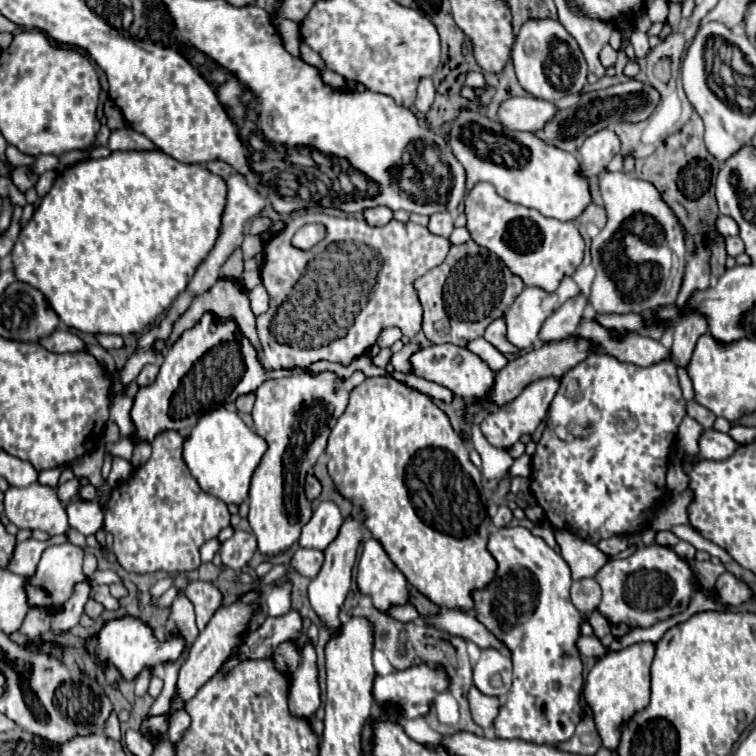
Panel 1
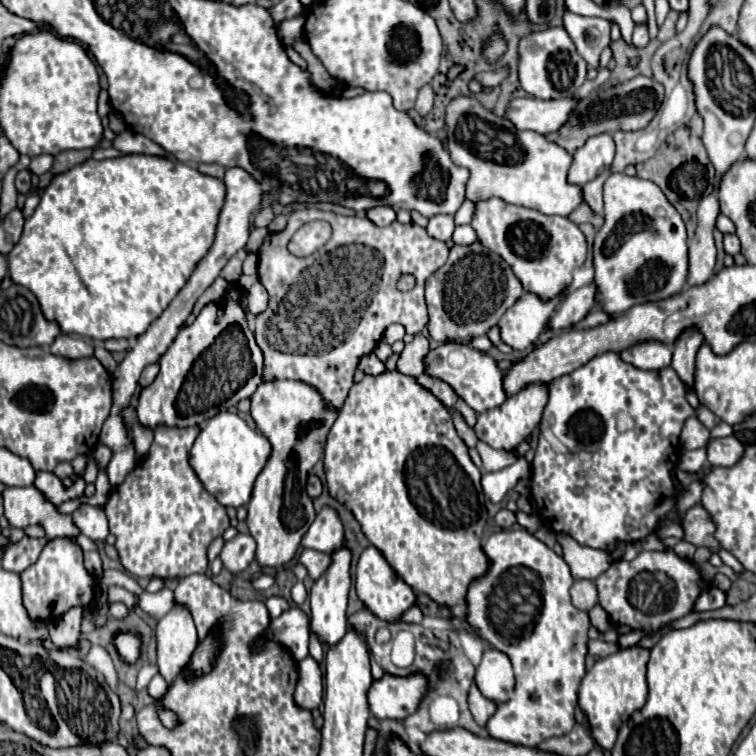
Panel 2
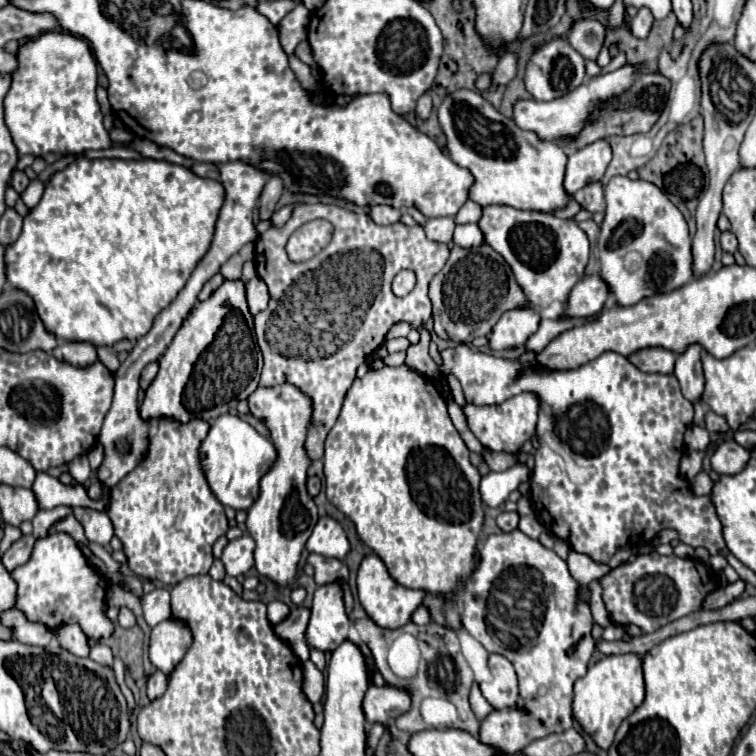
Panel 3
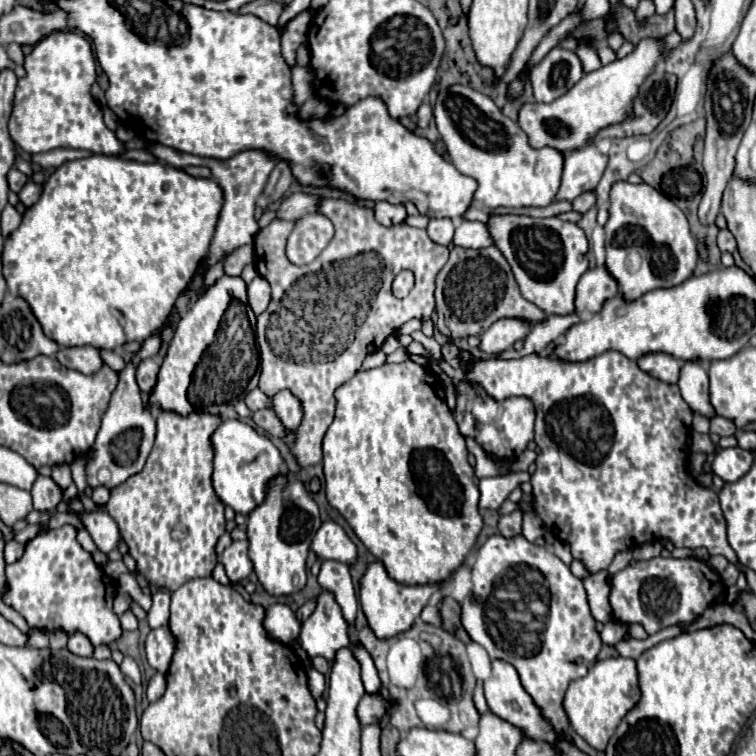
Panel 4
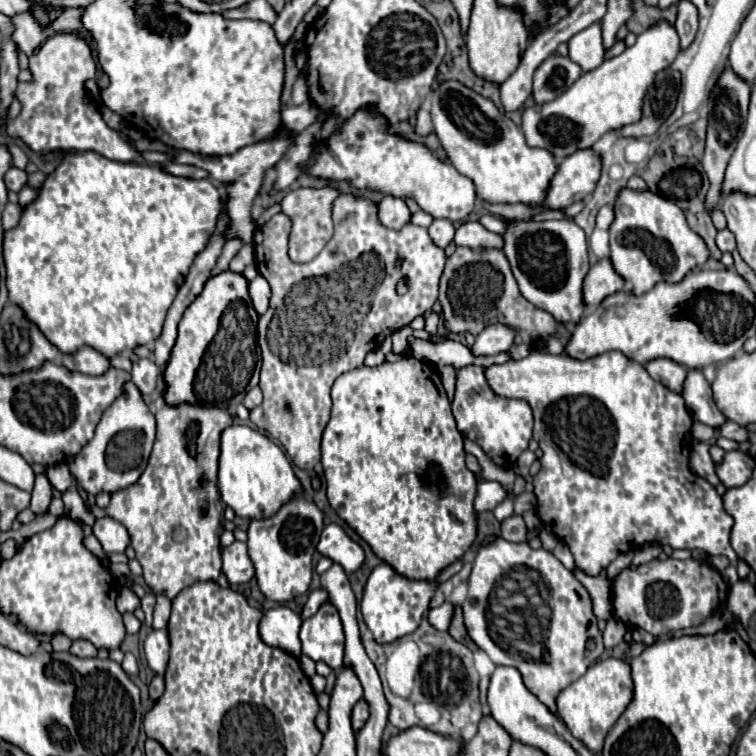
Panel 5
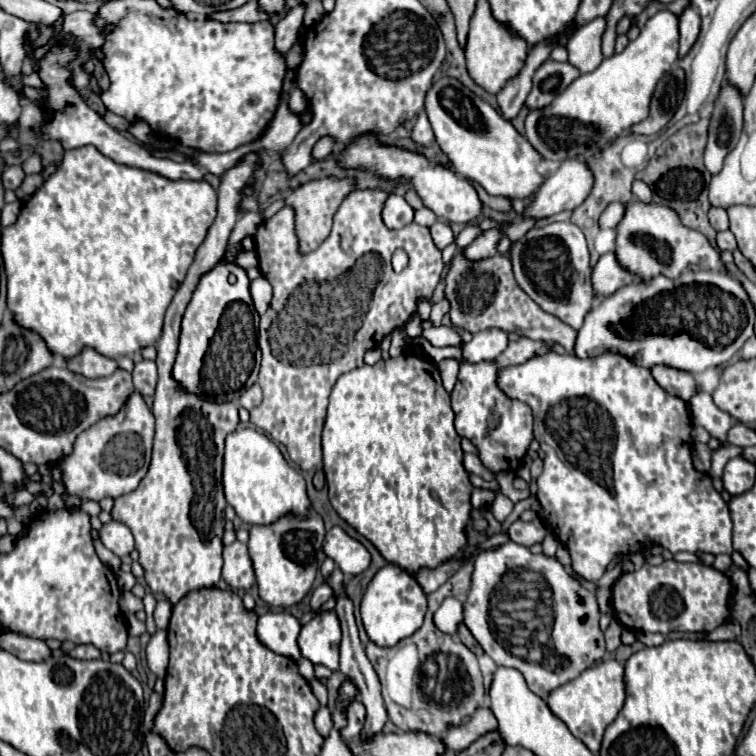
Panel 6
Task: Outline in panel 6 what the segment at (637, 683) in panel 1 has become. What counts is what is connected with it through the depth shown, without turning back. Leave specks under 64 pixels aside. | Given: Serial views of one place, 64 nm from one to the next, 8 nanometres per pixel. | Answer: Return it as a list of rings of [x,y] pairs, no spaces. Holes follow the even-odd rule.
[[[606,660],[584,670],[576,680],[570,680],[568,684],[552,690],[546,704],[552,710],[552,714],[558,716],[568,726],[568,730],[586,744],[590,752],[598,754],[602,734],[606,726],[612,724],[612,720],[618,716],[620,708],[624,706],[624,698],[626,698],[624,668],[616,660]]]

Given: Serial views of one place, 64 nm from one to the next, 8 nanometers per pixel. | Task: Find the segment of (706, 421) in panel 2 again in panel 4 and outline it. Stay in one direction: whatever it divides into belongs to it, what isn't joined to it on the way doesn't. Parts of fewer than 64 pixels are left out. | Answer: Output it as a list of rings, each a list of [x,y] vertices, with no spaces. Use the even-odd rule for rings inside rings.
[[[714,416],[710,420],[710,432],[712,434],[718,434],[718,436],[734,436],[736,434],[736,426],[728,418]]]

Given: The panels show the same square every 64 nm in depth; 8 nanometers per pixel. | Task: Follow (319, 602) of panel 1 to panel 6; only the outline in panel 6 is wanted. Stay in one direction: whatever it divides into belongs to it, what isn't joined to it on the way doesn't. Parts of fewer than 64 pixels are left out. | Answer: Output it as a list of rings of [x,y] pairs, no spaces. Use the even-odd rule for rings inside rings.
[[[322,612],[306,626],[298,636],[298,648],[304,658],[312,664],[328,666],[330,670],[338,670],[338,654],[340,654],[340,622],[334,612]]]

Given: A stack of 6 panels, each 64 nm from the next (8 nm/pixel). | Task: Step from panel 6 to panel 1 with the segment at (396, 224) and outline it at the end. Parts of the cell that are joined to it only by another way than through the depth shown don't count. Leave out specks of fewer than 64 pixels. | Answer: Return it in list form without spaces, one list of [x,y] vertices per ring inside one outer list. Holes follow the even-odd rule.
[[[376,206],[376,208],[368,208],[364,210],[364,218],[370,226],[384,226],[392,220],[392,210],[386,206]]]

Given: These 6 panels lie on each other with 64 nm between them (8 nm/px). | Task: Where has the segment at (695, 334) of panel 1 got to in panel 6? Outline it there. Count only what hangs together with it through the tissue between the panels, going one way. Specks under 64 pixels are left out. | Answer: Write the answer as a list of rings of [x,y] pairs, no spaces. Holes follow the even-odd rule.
[[[698,392],[690,402],[690,416],[692,422],[698,426],[704,426],[712,438],[720,440],[720,444],[726,444],[726,434],[728,428],[732,428],[732,416],[728,416],[728,412],[722,412],[720,408],[716,408],[716,404],[712,402],[712,396],[708,392]]]

